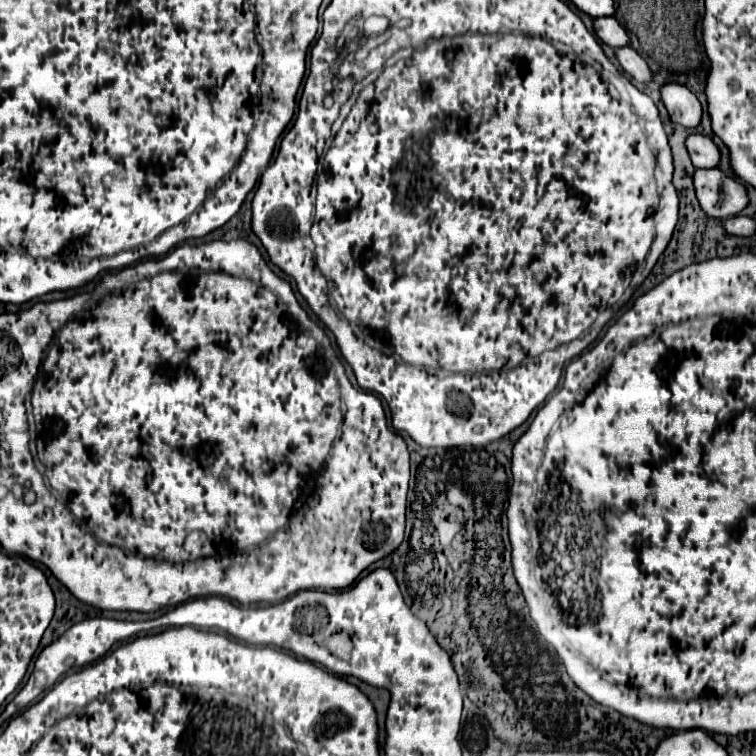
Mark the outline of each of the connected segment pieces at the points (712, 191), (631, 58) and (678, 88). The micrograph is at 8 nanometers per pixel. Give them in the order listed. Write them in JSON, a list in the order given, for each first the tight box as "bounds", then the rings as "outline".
[{"bounds":[695,168,749,218],"outline":[[[699,168],[695,172],[695,190],[701,208],[713,218],[737,216],[749,204],[745,186],[723,174],[719,168]]]},{"bounds":[617,48,653,82],"outline":[[[617,48],[617,60],[623,66],[623,70],[633,76],[637,82],[651,82],[653,80],[653,72],[647,66],[647,62],[633,50],[633,48]]]},{"bounds":[661,84,703,128],"outline":[[[665,84],[661,88],[663,104],[669,112],[669,118],[685,128],[697,128],[701,124],[703,106],[687,86],[681,84]]]}]

